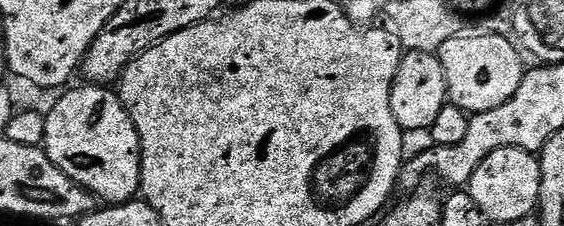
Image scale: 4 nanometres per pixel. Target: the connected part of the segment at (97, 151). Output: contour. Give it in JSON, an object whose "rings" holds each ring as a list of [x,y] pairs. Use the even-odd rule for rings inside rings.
{"rings":[[[74,88],[63,91],[46,117],[44,151],[68,178],[84,186],[107,205],[124,204],[139,195],[142,186],[142,147],[136,126],[117,91]]]}

